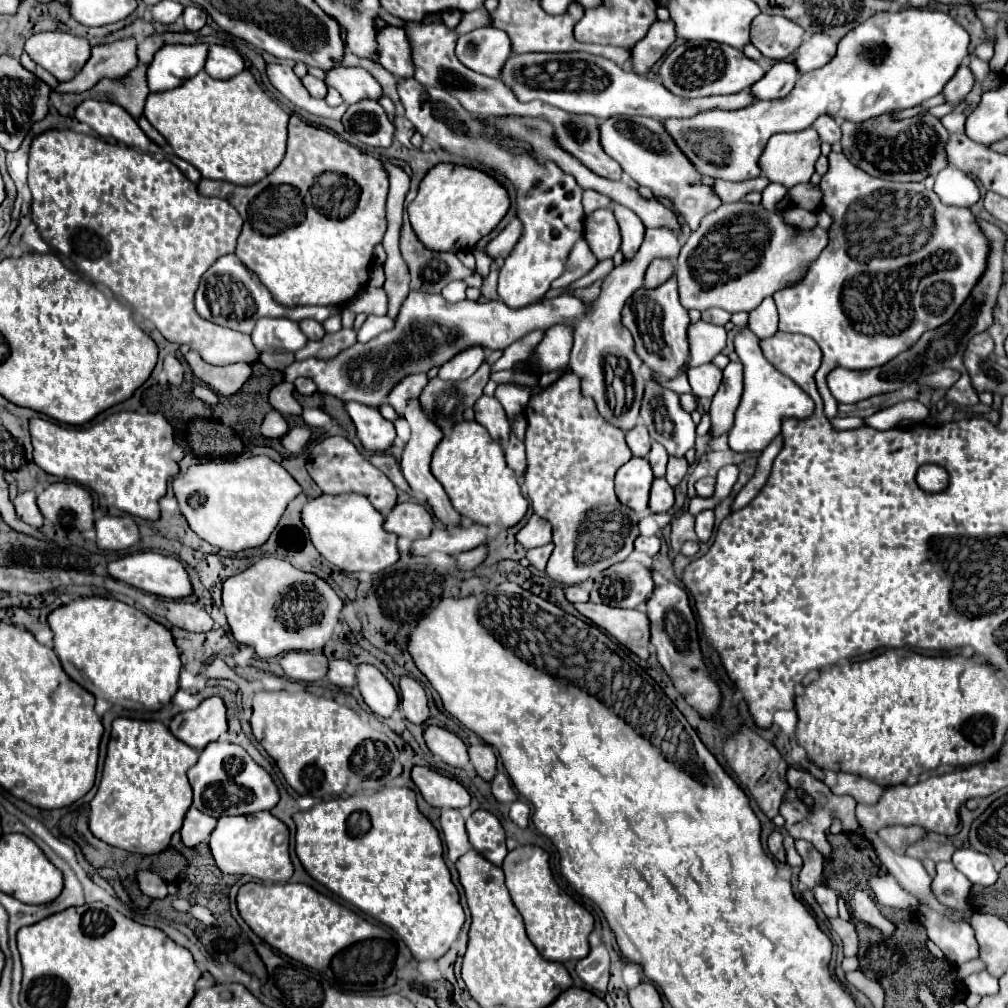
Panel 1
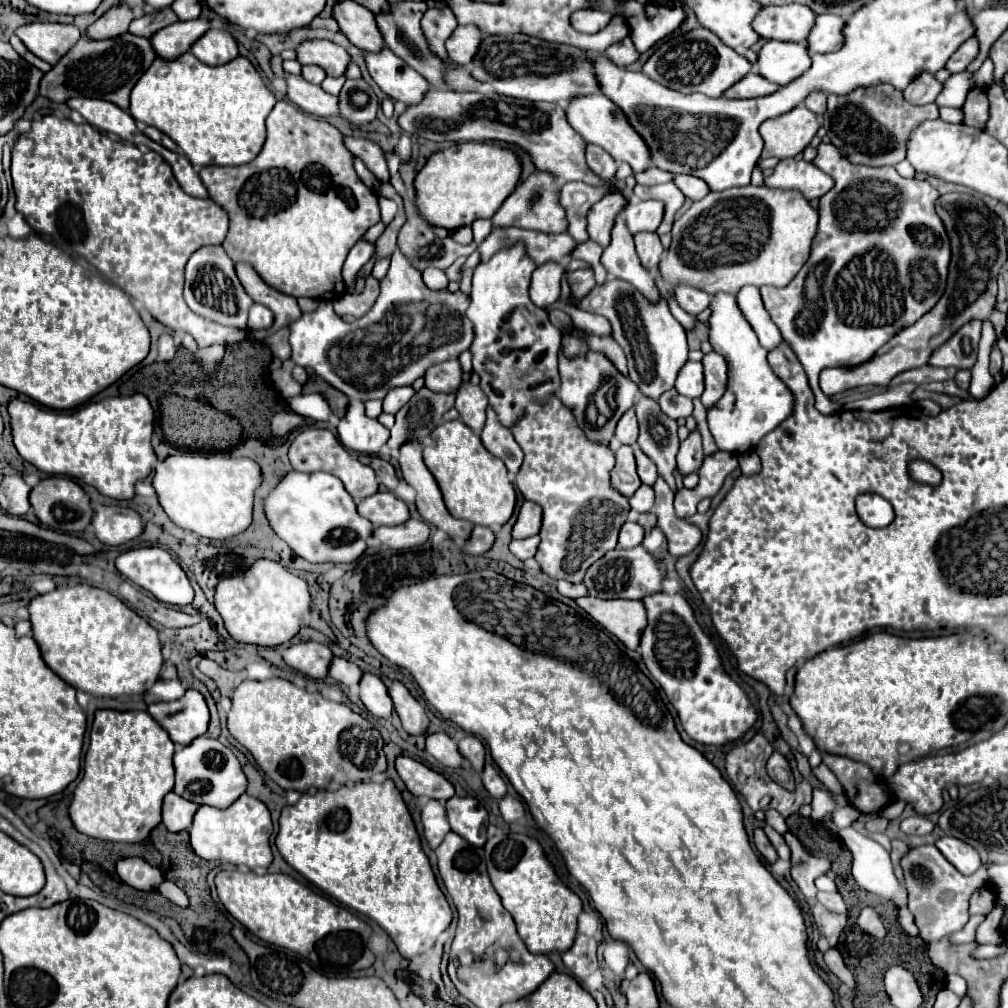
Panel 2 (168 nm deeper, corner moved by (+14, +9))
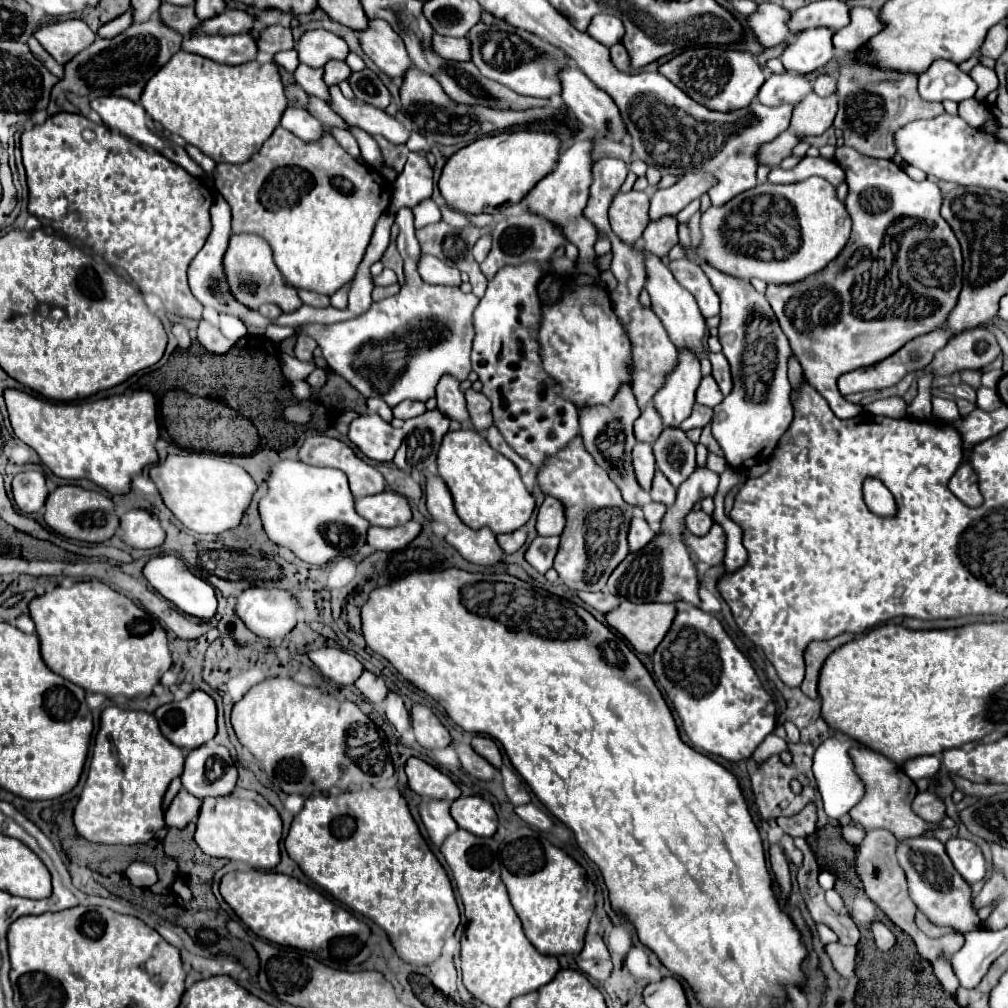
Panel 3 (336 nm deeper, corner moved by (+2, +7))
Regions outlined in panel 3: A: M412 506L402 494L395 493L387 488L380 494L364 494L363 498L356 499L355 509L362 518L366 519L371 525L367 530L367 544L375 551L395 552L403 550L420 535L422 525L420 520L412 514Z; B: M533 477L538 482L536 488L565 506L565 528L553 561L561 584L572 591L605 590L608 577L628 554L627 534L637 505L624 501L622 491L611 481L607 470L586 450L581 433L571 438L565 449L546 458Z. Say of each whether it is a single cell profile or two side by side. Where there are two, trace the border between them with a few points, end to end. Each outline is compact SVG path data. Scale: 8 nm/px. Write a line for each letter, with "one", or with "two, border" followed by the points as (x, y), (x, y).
A: two, border (415, 517), (402, 525), (390, 527), (371, 526)
B: one

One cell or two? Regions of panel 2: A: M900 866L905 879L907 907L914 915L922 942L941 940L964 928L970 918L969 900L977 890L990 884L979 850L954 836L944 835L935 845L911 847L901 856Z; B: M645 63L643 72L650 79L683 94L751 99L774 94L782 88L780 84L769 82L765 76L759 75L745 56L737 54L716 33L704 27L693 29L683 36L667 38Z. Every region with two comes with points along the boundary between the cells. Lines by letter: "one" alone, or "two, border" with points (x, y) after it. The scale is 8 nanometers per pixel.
A: two, border (935, 845), (943, 857), (963, 874), (971, 874), (982, 867)
B: two, border (754, 69), (736, 81), (723, 96)

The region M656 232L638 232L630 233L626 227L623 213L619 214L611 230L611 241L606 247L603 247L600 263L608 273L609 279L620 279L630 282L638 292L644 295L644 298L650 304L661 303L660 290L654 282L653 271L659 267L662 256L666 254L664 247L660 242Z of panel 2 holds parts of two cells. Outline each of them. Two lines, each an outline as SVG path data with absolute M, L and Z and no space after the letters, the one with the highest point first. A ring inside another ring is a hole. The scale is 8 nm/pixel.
M623 213L619 214L611 230L611 241L603 247L600 263L608 273L609 279L630 282L650 304L661 303L660 290L654 282L653 273L640 263L633 235L626 227Z
M638 232L633 234L633 242L640 263L642 263L644 268L650 269L651 272L659 267L662 256L666 254L660 241L656 232Z

